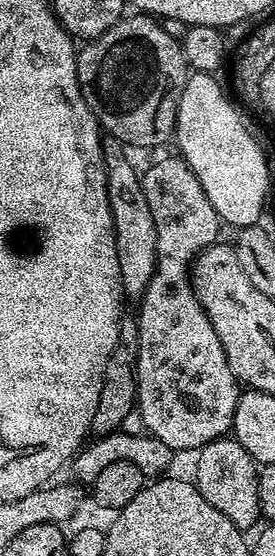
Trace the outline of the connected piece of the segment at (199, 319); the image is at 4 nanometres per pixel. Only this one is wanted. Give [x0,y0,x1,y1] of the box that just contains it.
[134,155,241,451]

